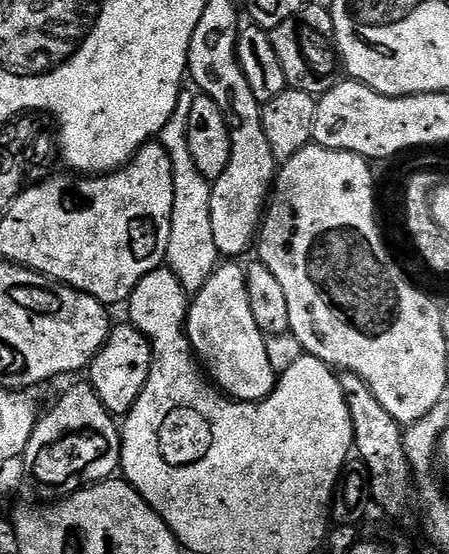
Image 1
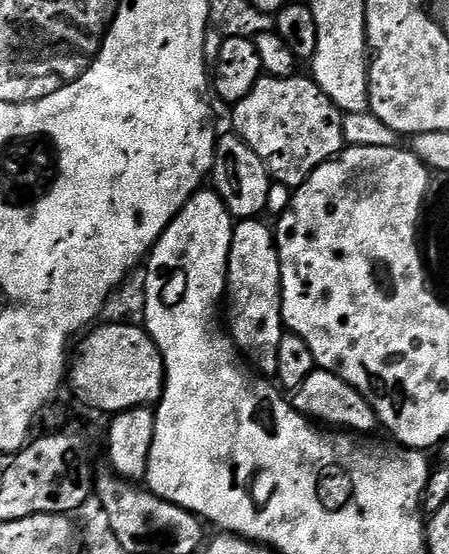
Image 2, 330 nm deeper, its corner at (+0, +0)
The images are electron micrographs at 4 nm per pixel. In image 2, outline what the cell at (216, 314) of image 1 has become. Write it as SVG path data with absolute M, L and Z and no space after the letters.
M263 219L242 220L233 227L232 241L230 242L230 258L228 259L228 286L226 289L226 328L232 337L233 344L245 357L246 355L252 359L252 364L256 367L255 371L265 378L275 377L278 370L278 346L282 342L282 338L286 335L284 319L282 318L282 298L280 297L280 259L278 258L278 250L276 249L276 237L273 229L263 224Z

